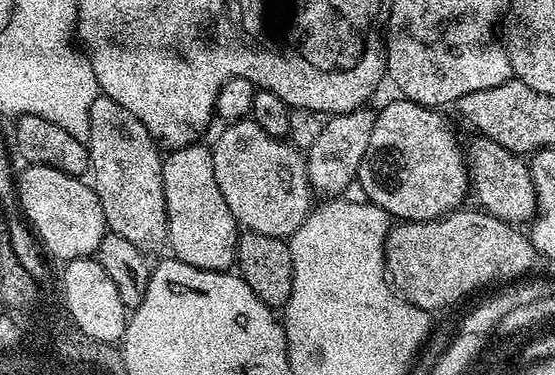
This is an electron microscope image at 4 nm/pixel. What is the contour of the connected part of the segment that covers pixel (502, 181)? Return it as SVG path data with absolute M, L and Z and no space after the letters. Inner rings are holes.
M482 136L474 137L465 142L465 157L469 171L469 186L473 194L479 197L478 205L502 222L530 223L539 209L530 165L513 151L501 148L501 144Z

